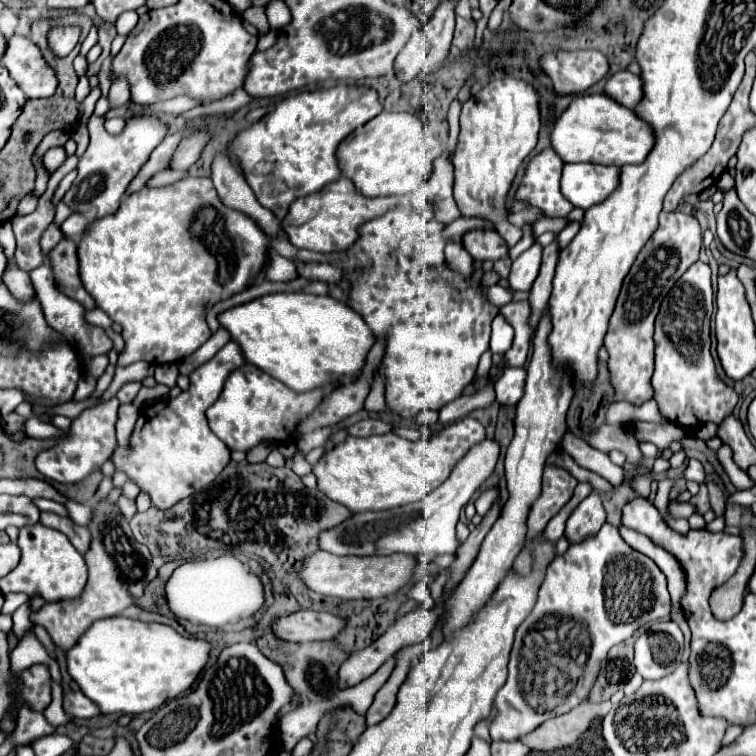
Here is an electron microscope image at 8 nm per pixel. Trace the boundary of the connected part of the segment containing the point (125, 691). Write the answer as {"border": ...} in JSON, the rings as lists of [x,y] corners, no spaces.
{"border":[[[115,616],[97,620],[85,632],[85,636],[79,638],[79,642],[67,652],[67,672],[81,686],[83,694],[101,708],[103,714],[143,714],[189,692],[205,668],[209,654],[211,644],[207,640],[181,636],[173,626]]]}

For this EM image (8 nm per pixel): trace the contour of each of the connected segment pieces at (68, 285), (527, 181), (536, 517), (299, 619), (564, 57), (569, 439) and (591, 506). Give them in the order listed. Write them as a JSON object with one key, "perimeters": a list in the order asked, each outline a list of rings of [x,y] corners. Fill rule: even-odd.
{"perimeters":[[[[63,238],[51,252],[49,262],[55,272],[55,280],[59,290],[65,288],[65,294],[69,298],[79,300],[87,310],[95,310],[97,304],[93,298],[89,298],[89,292],[85,292],[85,286],[79,278],[79,260],[77,260],[77,244],[69,238]]],[[[545,148],[531,158],[515,198],[529,200],[531,206],[543,208],[547,216],[567,216],[573,204],[561,196],[561,170],[563,160],[553,148]]],[[[547,466],[543,474],[543,490],[541,496],[533,502],[529,518],[527,518],[527,544],[531,546],[531,538],[541,534],[545,524],[569,502],[573,496],[577,480],[563,468]]],[[[299,610],[283,616],[273,624],[279,638],[289,642],[311,642],[311,640],[333,640],[345,628],[341,616],[317,610]]],[[[573,50],[543,54],[539,60],[541,70],[551,78],[559,96],[581,94],[609,72],[609,60],[595,50]]],[[[571,432],[565,434],[563,450],[567,454],[571,454],[579,466],[583,466],[583,468],[587,468],[591,472],[597,472],[599,476],[603,476],[611,484],[621,484],[627,478],[625,470],[619,468],[619,466],[615,466],[605,452],[591,448],[587,442],[583,442],[581,438],[573,436]]],[[[593,490],[569,516],[565,524],[565,538],[569,544],[579,544],[581,540],[587,540],[599,532],[599,528],[605,524],[605,510],[601,504],[601,496],[597,490]]]]}

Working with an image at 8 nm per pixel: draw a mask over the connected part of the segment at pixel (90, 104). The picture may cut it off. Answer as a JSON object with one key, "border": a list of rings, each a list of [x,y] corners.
{"border":[[[97,86],[97,88],[93,88],[91,94],[81,102],[79,116],[89,116],[89,114],[93,114],[93,108],[95,108],[95,102],[99,100],[99,96],[101,96],[101,92],[99,92],[99,86]]]}

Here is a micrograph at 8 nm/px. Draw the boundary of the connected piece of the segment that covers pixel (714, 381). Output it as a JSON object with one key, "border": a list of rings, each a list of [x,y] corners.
{"border":[[[695,262],[663,298],[655,320],[655,372],[651,386],[661,414],[679,426],[699,426],[705,422],[725,420],[737,404],[733,388],[725,386],[715,372],[709,340],[709,318],[713,314],[711,268],[705,262]]]}

